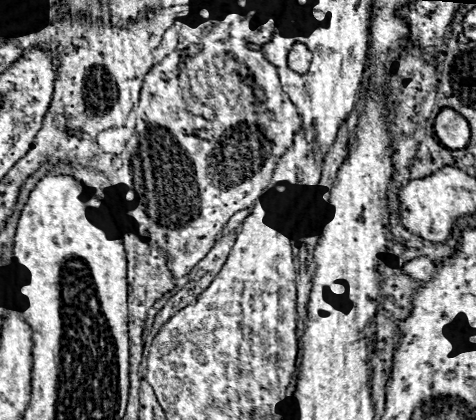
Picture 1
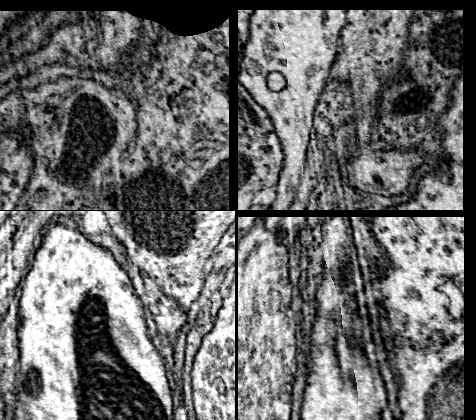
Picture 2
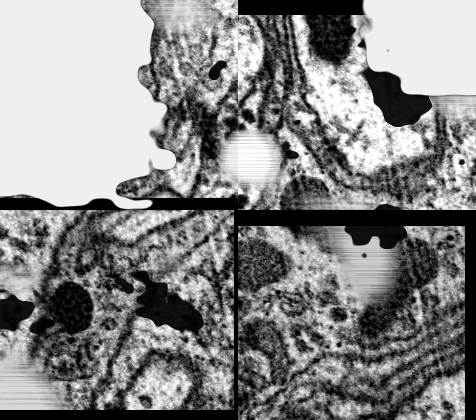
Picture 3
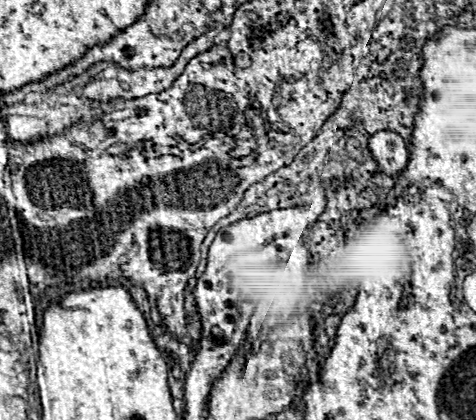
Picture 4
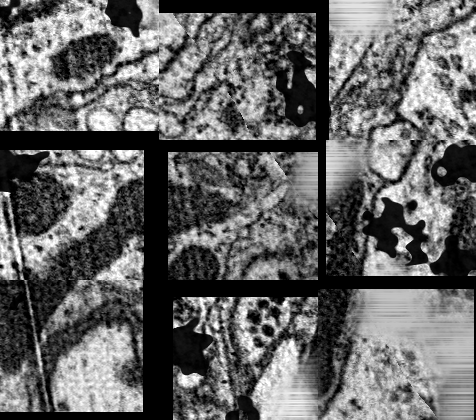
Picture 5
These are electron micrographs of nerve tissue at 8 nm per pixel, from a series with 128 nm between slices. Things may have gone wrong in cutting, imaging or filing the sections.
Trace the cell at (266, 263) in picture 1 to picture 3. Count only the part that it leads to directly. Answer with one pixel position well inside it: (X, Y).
(216, 21)

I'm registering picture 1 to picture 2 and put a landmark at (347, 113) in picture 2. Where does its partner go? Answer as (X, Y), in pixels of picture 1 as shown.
(376, 140)

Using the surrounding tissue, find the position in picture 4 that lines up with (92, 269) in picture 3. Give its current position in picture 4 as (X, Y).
(385, 136)

